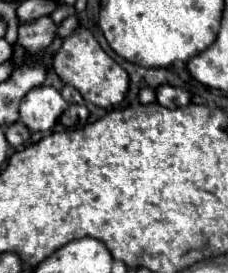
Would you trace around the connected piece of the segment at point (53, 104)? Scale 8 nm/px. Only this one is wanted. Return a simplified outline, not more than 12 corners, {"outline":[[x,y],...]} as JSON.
{"outline":[[39,86],[21,100],[21,122],[47,132],[69,108],[53,86]]}

